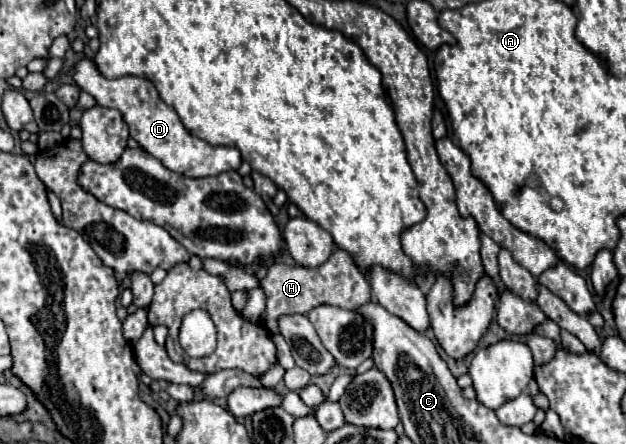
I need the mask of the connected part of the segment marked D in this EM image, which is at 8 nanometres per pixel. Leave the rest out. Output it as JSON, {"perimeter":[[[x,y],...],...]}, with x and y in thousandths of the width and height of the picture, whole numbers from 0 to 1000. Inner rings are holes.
{"perimeter":[[[131,128],[118,142],[118,182],[128,205],[144,209],[157,236],[188,245],[208,286],[208,309],[272,385],[297,399],[342,399],[361,385],[377,385],[387,372],[387,354],[377,331],[339,331],[329,318],[304,304],[294,291],[284,255],[252,218],[249,196],[236,178],[214,169],[169,178],[147,133]]]}

